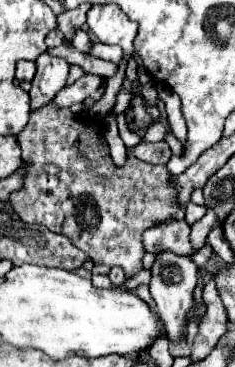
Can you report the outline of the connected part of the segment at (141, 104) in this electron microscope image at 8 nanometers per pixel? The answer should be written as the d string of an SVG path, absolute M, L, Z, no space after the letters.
M133 95L127 111L125 111L125 121L129 125L129 129L133 133L137 133L141 139L149 127L149 123L153 121L153 117L147 113L147 107L145 107L145 99L139 97L139 95Z

